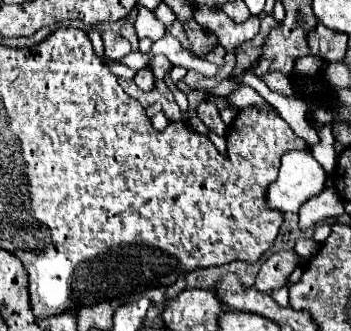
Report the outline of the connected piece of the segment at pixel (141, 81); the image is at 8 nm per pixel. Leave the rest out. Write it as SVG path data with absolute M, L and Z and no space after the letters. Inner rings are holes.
M140 69L136 71L134 75L134 83L142 89L142 91L152 91L154 89L154 79L152 79L152 73L148 69Z

